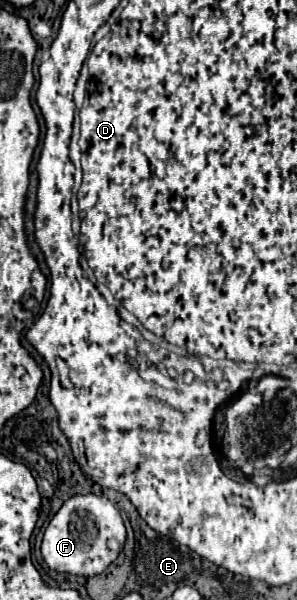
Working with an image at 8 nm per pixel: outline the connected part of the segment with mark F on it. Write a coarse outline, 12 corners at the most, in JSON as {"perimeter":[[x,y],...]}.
{"perimeter":[[70,497],[44,531],[50,569],[92,577],[122,551],[120,511]]}

